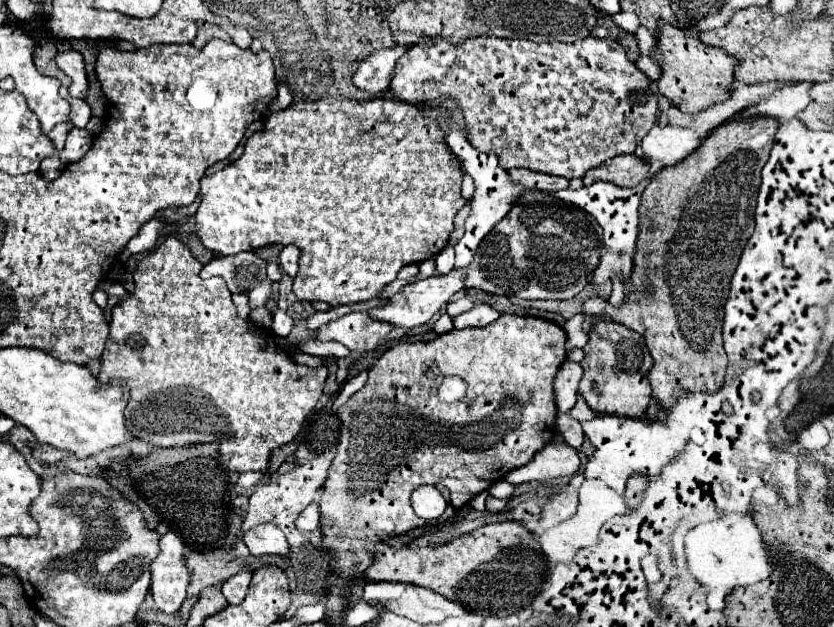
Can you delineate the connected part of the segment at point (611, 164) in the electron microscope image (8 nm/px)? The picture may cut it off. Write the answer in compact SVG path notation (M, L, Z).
M619 155L615 159L605 161L597 169L589 169L589 173L583 177L585 185L591 185L595 181L611 181L619 187L635 187L639 181L647 177L649 163L635 155Z

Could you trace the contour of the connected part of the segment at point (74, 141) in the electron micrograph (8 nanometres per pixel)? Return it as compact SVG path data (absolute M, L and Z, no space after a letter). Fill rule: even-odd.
M73 128L60 153L60 161L66 166L81 159L90 149L93 136L86 129Z

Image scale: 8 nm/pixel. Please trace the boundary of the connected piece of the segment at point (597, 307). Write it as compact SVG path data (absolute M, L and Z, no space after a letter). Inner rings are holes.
M743 115L741 119L733 119L733 121L727 121L723 125L719 125L717 129L713 129L703 141L701 145L691 153L687 155L683 161L671 165L671 167L665 167L661 169L653 181L647 185L645 193L643 193L643 205L641 205L641 235L639 235L639 251L637 251L637 257L635 257L635 263L637 263L637 269L633 271L631 279L629 279L629 287L631 291L627 293L627 299L621 307L611 307L605 299L587 299L583 303L583 311L589 313L589 315L609 315L613 321L619 321L623 323L625 327L633 329L635 333L639 333L645 343L647 343L647 349L653 357L653 369L649 373L649 381L651 381L651 389L653 389L653 397L655 401L659 403L661 409L671 409L681 391L689 391L689 393L715 393L723 387L723 379L725 379L725 351L723 351L723 337L721 337L721 325L723 325L723 305L729 297L729 283L731 283L731 273L733 273L733 267L737 265L737 253L741 253L741 249L745 247L745 241L749 241L749 233L753 233L753 211L757 207L757 195L759 195L759 185L761 185L761 169L765 165L765 161L769 159L769 151L773 147L773 137L777 133L777 119L773 117L755 117L755 115ZM663 263L671 263L669 267L669 273L671 273L671 289L669 289L669 283L667 283L667 269L663 267ZM645 283L651 283L655 287L655 293L653 295L647 295L643 289Z

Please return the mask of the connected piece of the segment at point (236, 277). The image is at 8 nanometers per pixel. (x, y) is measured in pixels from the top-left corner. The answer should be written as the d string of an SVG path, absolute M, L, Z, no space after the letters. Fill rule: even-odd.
M253 251L229 255L229 257L215 257L201 269L201 277L223 277L227 289L231 293L249 293L255 285L265 281L267 263L257 257Z

